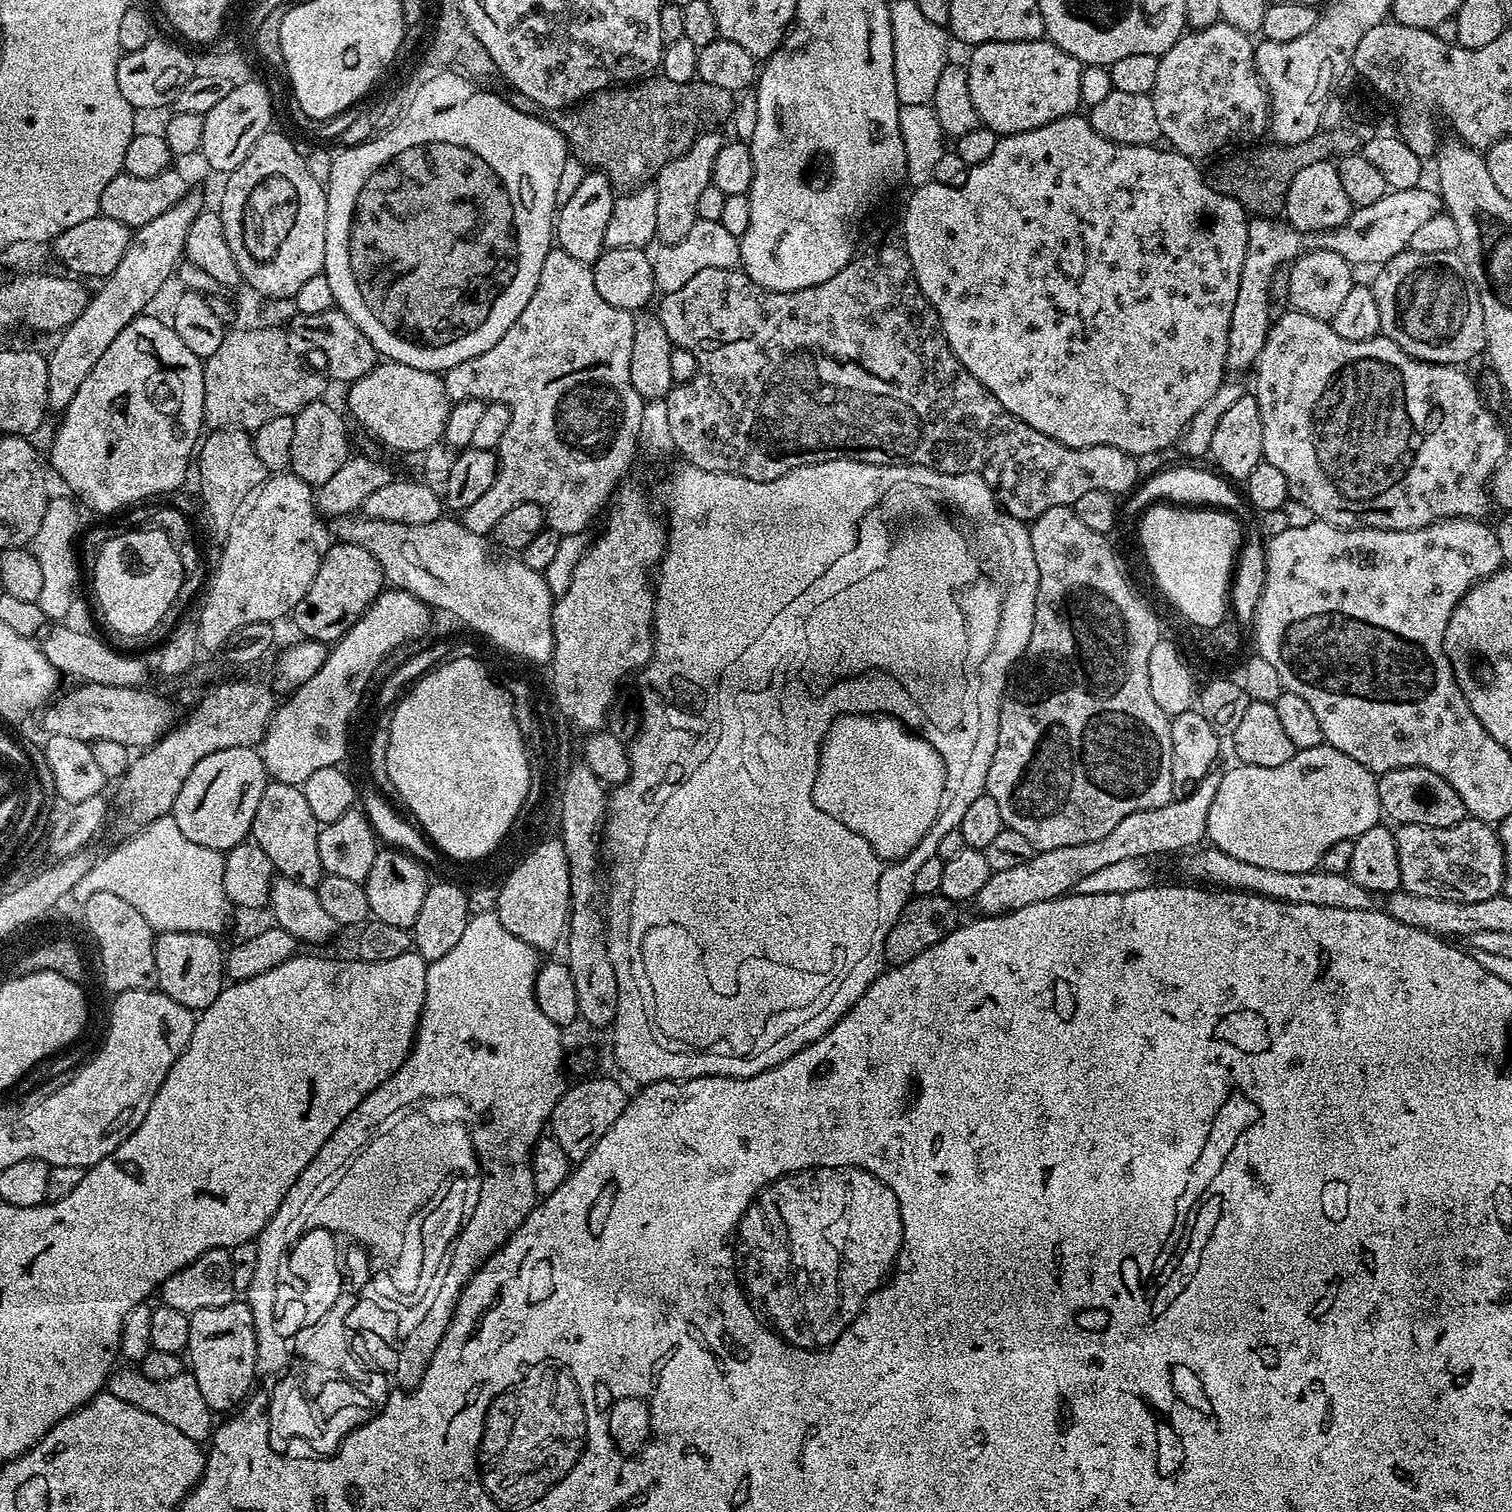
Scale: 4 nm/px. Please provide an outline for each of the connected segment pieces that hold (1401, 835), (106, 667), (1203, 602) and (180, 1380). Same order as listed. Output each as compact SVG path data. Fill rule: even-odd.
M1466 818L1454 826L1414 826L1402 824L1395 829L1400 888L1415 896L1446 898L1458 902L1482 902L1501 895L1504 887L1504 852L1500 849L1498 832L1491 823Z
M52 626L43 633L44 641L39 641L38 647L44 651L46 658L57 671L67 676L77 676L75 679L100 686L122 686L123 688L139 688L150 672L150 664L139 660L136 656L127 656L116 648L111 648L104 640L91 636L88 632L75 632L68 626Z
M1186 506L1180 512L1152 512L1142 522L1142 543L1148 544L1151 568L1156 568L1158 584L1164 584L1168 596L1180 604L1182 614L1192 616L1199 624L1217 624L1229 611L1229 587L1233 578L1233 567L1242 545L1239 519L1227 510L1210 507Z
M124 1366L117 1367L112 1375L108 1377L106 1385L107 1391L114 1394L114 1398L122 1398L122 1402L130 1402L130 1406L138 1406L138 1410L146 1410L146 1414L154 1414L154 1418L162 1418L169 1426L174 1426L186 1434L186 1438L194 1438L197 1442L211 1441L214 1431L214 1413L210 1406L206 1406L206 1398L202 1398L202 1390L198 1390L198 1382L194 1382L191 1371L180 1372L174 1378L166 1378L166 1382L150 1382L135 1367Z

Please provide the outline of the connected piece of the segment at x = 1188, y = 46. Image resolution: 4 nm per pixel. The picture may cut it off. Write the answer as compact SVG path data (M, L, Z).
M1223 22L1185 31L1178 38L1178 42L1174 42L1174 46L1170 46L1170 50L1166 50L1166 54L1160 57L1158 78L1150 95L1154 102L1154 115L1158 117L1161 137L1165 141L1168 139L1172 143L1169 145L1175 151L1197 162L1203 162L1207 156L1215 157L1217 154L1251 145L1259 141L1259 136L1263 132L1265 135L1270 128L1268 92L1256 72L1253 37Z

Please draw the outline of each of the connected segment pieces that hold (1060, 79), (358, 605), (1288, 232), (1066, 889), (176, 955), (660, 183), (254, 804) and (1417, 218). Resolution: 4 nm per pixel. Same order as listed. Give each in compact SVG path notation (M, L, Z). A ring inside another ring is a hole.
M1045 38L1043 40L1027 40L1026 42L986 42L985 44L975 45L971 52L972 57L966 60L968 81L970 82L970 98L974 101L974 110L978 110L981 125L989 128L994 133L1000 136L1009 136L1026 130L1034 130L1038 126L1046 126L1063 116L1073 115L1081 107L1080 91L1082 90L1082 70L1085 65L1081 64L1078 58L1066 54L1066 50L1062 50L1057 44L1053 44L1051 40Z
M357 544L333 545L328 553L321 555L310 588L290 613L290 620L296 623L301 637L321 640L326 645L340 639L386 588L382 566L378 566L378 558L370 550L362 550Z
M1256 216L1248 221L1248 241L1242 263L1242 274L1238 285L1238 302L1234 303L1234 314L1230 314L1230 338L1226 354L1229 373L1240 374L1255 365L1262 346L1266 346L1266 334L1270 327L1270 301L1268 291L1276 273L1282 266L1291 265L1305 251L1305 237L1291 223L1280 218Z
M1213 770L1198 782L1198 786L1188 796L1173 798L1166 806L1158 806L1154 810L1138 810L1134 814L1126 814L1110 834L1098 838L1098 842L1082 842L1082 846L1058 846L1058 850L1046 850L1036 852L1022 866L1013 866L1010 870L998 870L993 872L991 878L978 890L974 901L975 907L981 908L984 916L1003 916L1006 912L1022 910L1022 906L1034 906L1034 902L1046 902L1057 900L1059 896L1069 895L1075 889L1076 884L1082 878L1097 872L1107 865L1113 865L1126 858L1152 858L1152 856L1164 856L1167 852L1180 852L1192 850L1205 839L1210 818L1210 806L1214 802L1214 794L1218 794L1221 773Z
M161 932L156 936L156 945L154 946L154 966L156 967L156 984L159 991L165 992L170 998L174 998L174 1002L178 1002L182 1006L192 1009L193 1013L199 1014L205 1008L210 1006L210 1002L214 1002L214 998L218 998L220 991L226 987L226 952L222 947L220 949L221 941L215 936L207 936L201 932Z
M709 130L702 132L693 144L678 158L666 162L656 176L654 187L658 194L658 226L656 227L656 240L660 244L673 244L682 242L686 234L690 234L690 226L697 221L698 198L702 190L712 183L714 158L726 143L725 137L719 136L719 131Z
M255 747L218 750L214 754L206 754L206 758L190 770L190 778L182 782L182 790L178 790L178 798L174 798L170 815L190 842L226 853L249 839L254 810L258 810L262 790L266 790L268 783L270 779L264 769L263 758Z
M1417 186L1401 192L1388 191L1378 202L1370 202L1370 206L1356 208L1352 217L1332 232L1322 232L1318 236L1319 247L1337 252L1343 260L1353 266L1373 264L1379 266L1390 258L1408 248L1410 238L1418 226L1423 226L1431 216L1441 211L1442 201L1439 191L1432 192L1425 186Z

